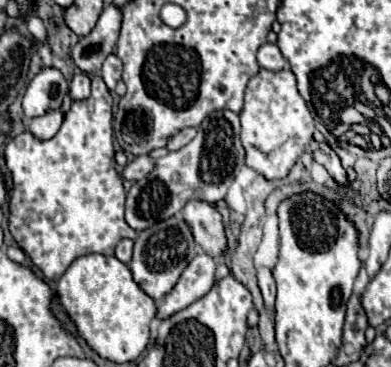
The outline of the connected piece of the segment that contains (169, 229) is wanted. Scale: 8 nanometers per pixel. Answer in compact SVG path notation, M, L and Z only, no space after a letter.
M171 217L165 221L159 221L157 225L141 231L135 239L133 247L133 259L131 259L131 273L133 281L155 301L161 301L177 283L183 269L189 265L189 261L195 257L195 241L187 227L187 223L181 217Z

